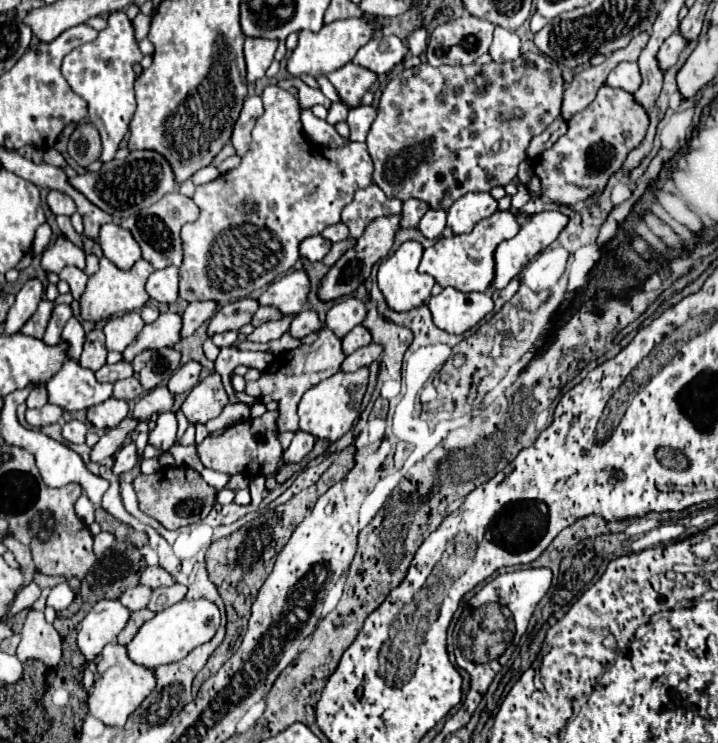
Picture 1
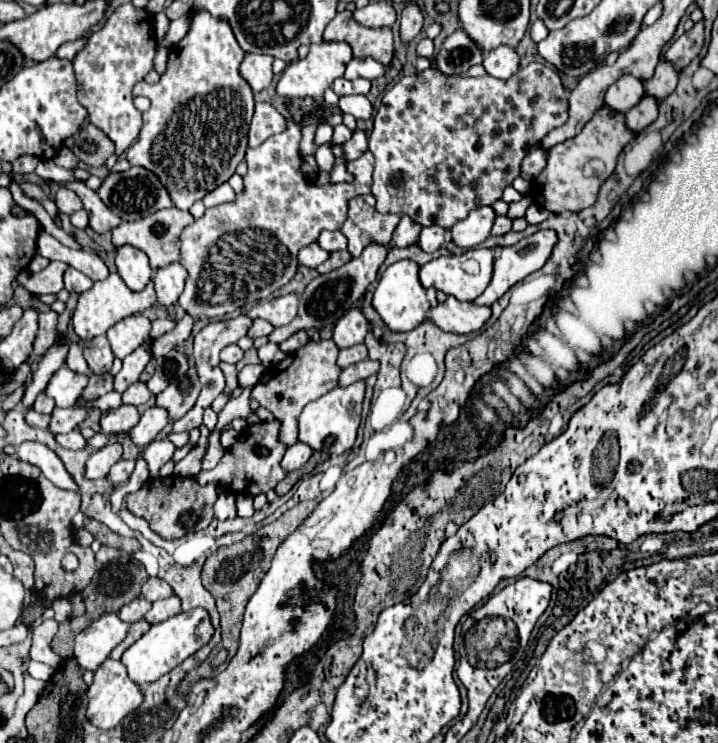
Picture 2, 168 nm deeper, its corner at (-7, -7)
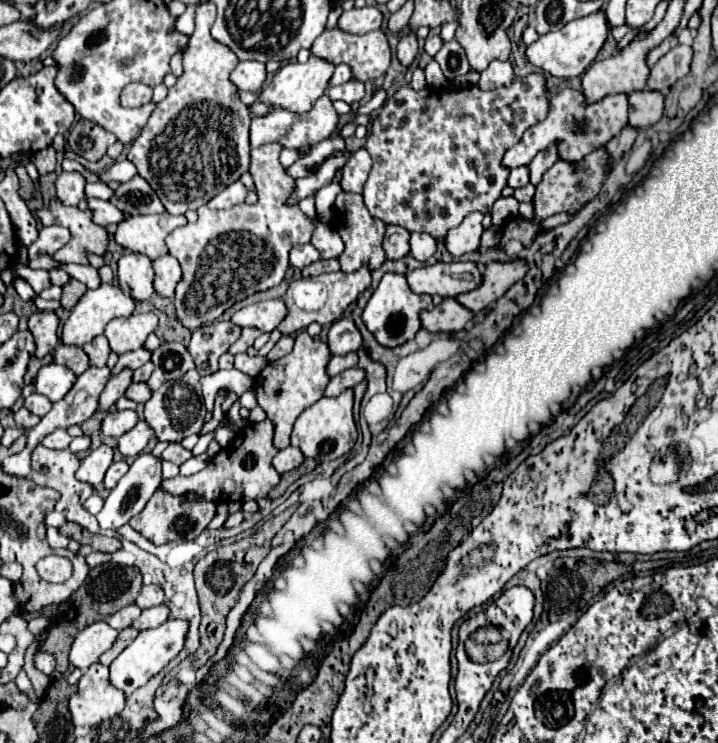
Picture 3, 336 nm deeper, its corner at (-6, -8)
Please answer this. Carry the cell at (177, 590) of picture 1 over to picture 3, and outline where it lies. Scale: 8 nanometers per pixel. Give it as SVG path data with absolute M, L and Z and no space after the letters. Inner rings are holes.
M166 604L154 606L154 608L146 608L138 620L134 620L134 628L138 630L148 630L148 628L156 628L160 624L164 624L170 618L170 608L166 608Z

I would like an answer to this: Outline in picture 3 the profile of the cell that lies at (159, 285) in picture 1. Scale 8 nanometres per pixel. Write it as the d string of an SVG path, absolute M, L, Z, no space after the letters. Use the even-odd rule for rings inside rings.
M166 254L166 256L158 258L158 260L154 260L152 266L154 266L154 272L156 272L156 276L154 276L156 294L162 296L162 298L172 298L174 288L180 282L180 276L182 276L178 260L174 256Z

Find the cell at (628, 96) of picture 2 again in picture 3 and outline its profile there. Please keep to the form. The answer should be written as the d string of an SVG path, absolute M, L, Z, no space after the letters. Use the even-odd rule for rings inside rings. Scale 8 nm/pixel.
M562 90L560 94L554 94L550 98L550 114L546 120L530 126L522 140L512 146L506 156L504 164L508 168L530 164L530 160L536 156L536 152L548 148L550 144L558 144L558 152L562 160L568 162L580 162L586 154L596 150L598 146L604 146L612 136L620 134L620 130L628 124L628 96L626 94L610 94L602 98L600 102L584 106L584 96L578 90Z

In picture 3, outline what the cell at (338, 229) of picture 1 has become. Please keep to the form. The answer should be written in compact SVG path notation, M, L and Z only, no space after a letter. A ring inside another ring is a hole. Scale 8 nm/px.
M316 224L316 230L312 234L312 246L320 252L322 258L338 258L344 250L342 238L328 224Z

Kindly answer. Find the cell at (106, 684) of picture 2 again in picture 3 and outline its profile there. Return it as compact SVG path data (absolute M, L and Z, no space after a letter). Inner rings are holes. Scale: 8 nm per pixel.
M92 664L78 682L78 692L70 698L68 708L76 726L98 726L102 720L118 716L126 706L122 690L114 688L108 678L108 668Z

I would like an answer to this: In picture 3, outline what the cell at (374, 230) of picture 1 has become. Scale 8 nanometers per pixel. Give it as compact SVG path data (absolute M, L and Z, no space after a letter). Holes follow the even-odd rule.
M362 264L362 268L354 272L330 272L330 274L320 274L320 276L310 276L310 278L300 278L294 280L284 296L284 302L288 306L288 316L280 322L278 330L282 334L296 334L298 330L306 330L308 324L318 322L320 326L332 324L338 318L342 318L344 310L358 300L358 296L370 286L370 268L368 264Z

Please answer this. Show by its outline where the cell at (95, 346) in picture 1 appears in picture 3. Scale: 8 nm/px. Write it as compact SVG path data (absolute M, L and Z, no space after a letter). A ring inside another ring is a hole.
M96 336L96 338L90 340L88 344L84 344L84 352L88 354L92 366L98 366L98 368L100 368L100 366L106 366L108 356L110 356L108 340L106 340L104 336Z

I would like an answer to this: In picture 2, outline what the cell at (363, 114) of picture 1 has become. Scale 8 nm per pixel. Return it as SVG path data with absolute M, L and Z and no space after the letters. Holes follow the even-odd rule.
M355 131L353 137L351 137L347 143L343 143L345 163L359 159L365 151L367 151L367 137L365 137L365 133L361 133L361 131Z

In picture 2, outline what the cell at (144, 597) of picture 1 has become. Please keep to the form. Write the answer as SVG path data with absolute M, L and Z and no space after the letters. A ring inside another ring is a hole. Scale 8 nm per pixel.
M137 597L137 599L131 601L129 605L121 607L117 615L119 615L119 619L125 621L125 623L135 623L135 621L143 619L143 615L145 615L149 609L151 609L151 603L149 603L147 599L143 599L143 597Z

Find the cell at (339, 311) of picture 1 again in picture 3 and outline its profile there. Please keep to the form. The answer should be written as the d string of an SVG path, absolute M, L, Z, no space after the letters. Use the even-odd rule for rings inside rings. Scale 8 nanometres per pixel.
M352 318L336 320L328 330L328 346L332 354L356 352L362 346L362 336Z

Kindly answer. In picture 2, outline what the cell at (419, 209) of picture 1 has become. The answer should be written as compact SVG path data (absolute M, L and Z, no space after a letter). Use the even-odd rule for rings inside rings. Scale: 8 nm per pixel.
M403 215L397 225L397 235L393 233L393 245L395 247L415 245L419 239L419 231L421 231L419 223L411 223L411 219L407 219L407 215Z

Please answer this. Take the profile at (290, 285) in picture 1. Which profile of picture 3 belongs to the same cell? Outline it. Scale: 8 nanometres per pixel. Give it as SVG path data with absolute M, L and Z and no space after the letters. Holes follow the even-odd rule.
M262 300L240 308L232 316L232 322L240 328L258 328L260 332L272 332L286 318L286 312L288 308L284 300Z

